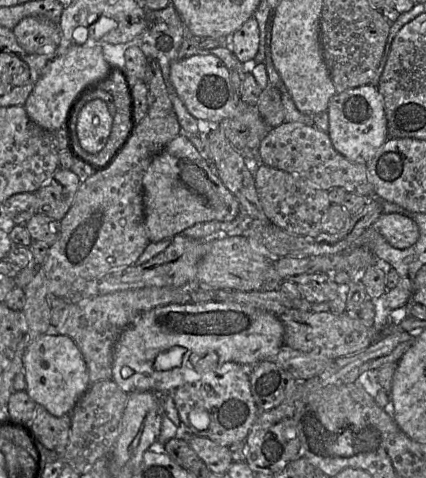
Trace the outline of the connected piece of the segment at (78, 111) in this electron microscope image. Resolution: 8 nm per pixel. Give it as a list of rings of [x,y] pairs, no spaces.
[[[92,99],[88,102],[72,102],[72,108],[70,108],[69,122],[67,126],[67,132],[71,133],[71,139],[73,145],[80,145],[83,150],[90,154],[96,154],[100,152],[107,144],[108,138],[112,128],[112,115],[111,108],[108,101]]]

